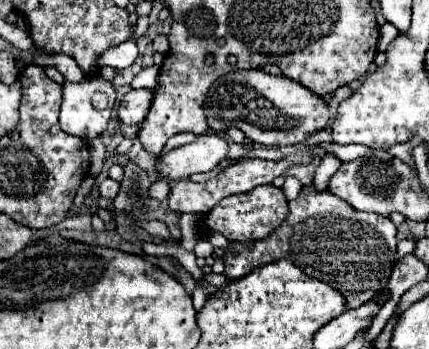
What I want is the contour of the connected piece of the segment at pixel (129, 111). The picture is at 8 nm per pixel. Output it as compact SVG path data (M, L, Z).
M130 90L124 94L124 98L118 104L116 118L126 126L138 126L144 116L148 114L152 104L152 92L150 90Z

